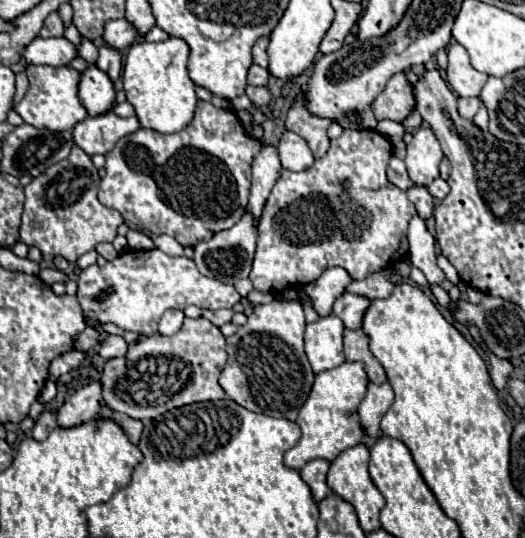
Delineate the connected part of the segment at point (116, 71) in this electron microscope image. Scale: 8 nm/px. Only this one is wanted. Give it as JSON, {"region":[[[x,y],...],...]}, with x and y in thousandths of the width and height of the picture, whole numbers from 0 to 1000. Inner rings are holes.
{"region":[[[189,86],[189,104],[181,115],[196,134],[208,138],[208,145],[219,152],[230,141],[230,123],[234,123],[234,108],[227,100],[227,93],[211,89],[211,86]]]}

